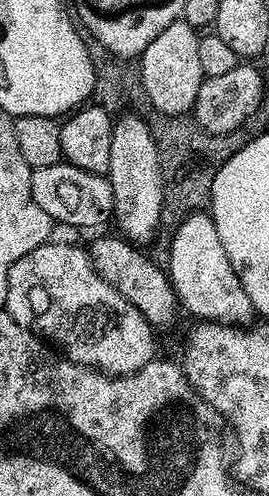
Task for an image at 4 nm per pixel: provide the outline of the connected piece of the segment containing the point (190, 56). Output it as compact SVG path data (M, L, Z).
M176 21L143 50L141 62L137 68L137 74L142 79L143 89L147 95L147 102L156 112L171 116L186 116L192 110L197 101L197 89L201 89L204 76L201 73L201 61L199 59L200 32L190 27L188 23Z

